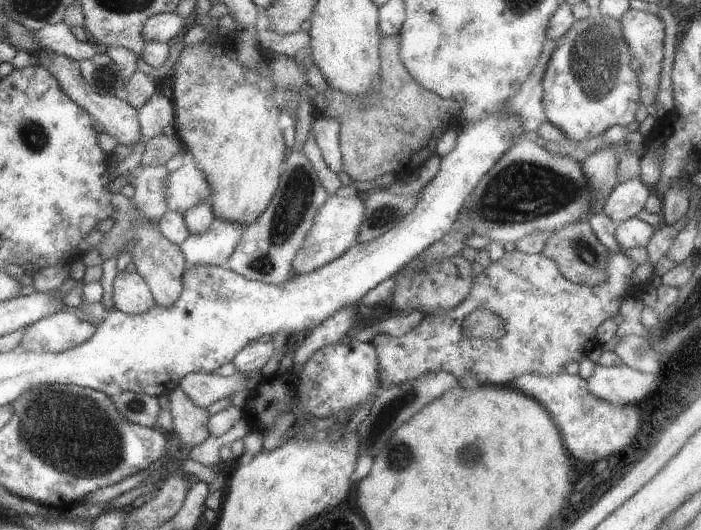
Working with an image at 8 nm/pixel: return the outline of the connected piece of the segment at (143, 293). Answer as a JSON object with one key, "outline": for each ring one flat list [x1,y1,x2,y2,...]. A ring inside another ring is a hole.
{"outline":[[117,272,113,280,114,309,123,313,141,313,154,306,145,282,131,272]]}

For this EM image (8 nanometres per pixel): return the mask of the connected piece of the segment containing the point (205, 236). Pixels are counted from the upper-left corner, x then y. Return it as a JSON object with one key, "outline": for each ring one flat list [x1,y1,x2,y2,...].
{"outline":[[218,219,201,233,189,234,178,245,186,265,222,267,239,243,243,227]]}

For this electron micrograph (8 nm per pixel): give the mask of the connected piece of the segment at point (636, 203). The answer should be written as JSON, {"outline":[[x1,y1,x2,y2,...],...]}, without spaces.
{"outline":[[630,179,623,183,616,183,607,196,601,213,611,221,619,224,635,217,650,196,651,190,638,179]]}

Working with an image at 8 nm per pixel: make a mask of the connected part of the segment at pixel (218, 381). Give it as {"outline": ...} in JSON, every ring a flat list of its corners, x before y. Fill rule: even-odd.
{"outline":[[260,369,247,373,235,372,229,377,220,377,211,373,190,373,183,376,176,387,196,408,206,410,213,402,231,395,238,389,245,389,247,374,259,372]]}

